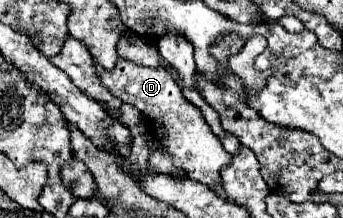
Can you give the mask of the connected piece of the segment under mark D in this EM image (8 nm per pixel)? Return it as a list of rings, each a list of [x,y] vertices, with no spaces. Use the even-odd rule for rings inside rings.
[[[118,57],[112,71],[104,69],[98,61],[94,61],[94,65],[100,81],[114,97],[140,107],[150,123],[154,123],[152,129],[156,137],[160,139],[160,143],[164,143],[164,147],[168,147],[168,151],[172,151],[172,155],[176,155],[176,159],[180,159],[180,163],[184,163],[184,171],[188,171],[188,177],[212,187],[220,195],[220,167],[228,163],[228,153],[224,151],[220,139],[212,133],[200,109],[186,101],[182,89],[170,75],[170,69],[164,65],[140,67],[134,61],[122,57]]]

